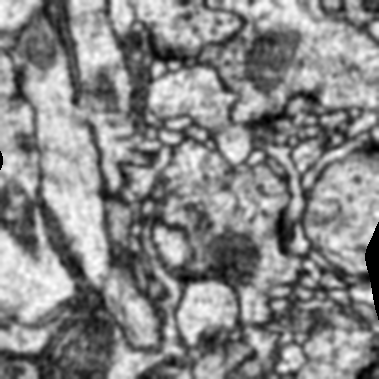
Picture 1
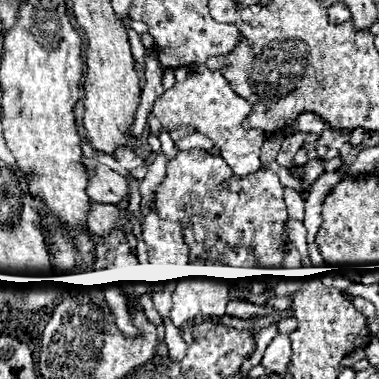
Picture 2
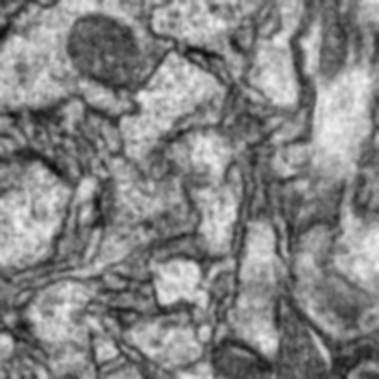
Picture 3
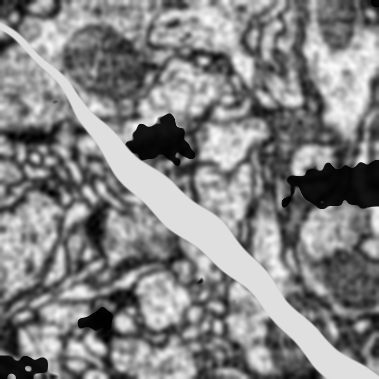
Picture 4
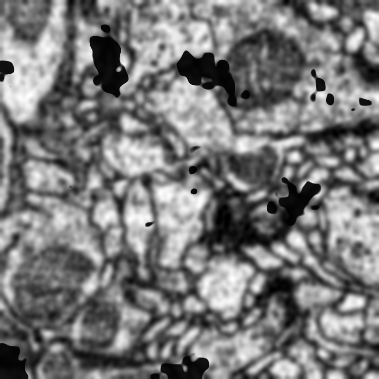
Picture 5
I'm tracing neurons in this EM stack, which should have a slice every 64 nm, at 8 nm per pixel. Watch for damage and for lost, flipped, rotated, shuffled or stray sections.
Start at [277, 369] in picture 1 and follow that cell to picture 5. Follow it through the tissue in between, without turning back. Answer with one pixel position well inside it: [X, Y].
[288, 372]

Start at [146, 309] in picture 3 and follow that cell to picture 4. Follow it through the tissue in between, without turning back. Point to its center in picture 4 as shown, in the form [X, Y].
[159, 339]

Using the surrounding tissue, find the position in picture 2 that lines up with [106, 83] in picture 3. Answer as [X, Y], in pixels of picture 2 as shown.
[275, 100]

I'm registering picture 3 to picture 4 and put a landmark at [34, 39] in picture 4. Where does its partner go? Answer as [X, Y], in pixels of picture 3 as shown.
[36, 27]

